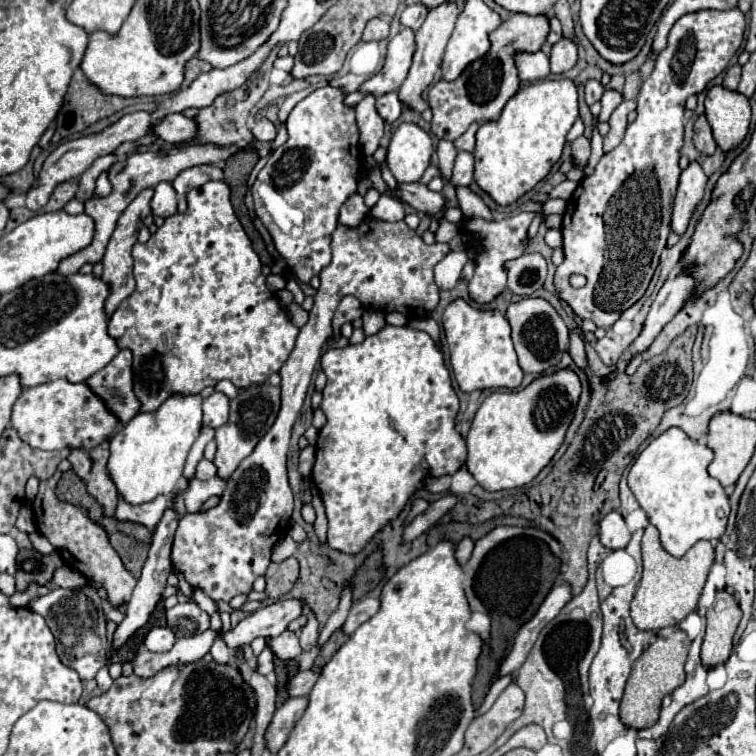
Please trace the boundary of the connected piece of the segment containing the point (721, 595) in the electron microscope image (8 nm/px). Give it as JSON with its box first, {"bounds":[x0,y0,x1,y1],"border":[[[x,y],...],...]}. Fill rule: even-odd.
{"bounds":[702,592,742,668],"border":[[[718,592],[716,602],[706,612],[706,636],[702,642],[702,664],[714,668],[724,664],[732,654],[732,636],[738,628],[742,612],[736,600],[726,592]]]}

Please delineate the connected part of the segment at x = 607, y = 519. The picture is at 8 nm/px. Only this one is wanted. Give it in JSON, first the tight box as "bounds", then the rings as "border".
{"bounds":[600,510,630,550],"border":[[[614,510],[600,520],[600,542],[610,550],[624,548],[630,542],[630,530],[620,512]]]}

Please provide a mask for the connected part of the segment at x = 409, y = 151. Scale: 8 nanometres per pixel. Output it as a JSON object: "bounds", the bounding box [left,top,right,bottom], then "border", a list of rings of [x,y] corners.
{"bounds":[386,122,432,184],"border":[[[404,122],[390,138],[386,164],[400,184],[418,182],[430,164],[432,152],[432,138],[420,126]]]}

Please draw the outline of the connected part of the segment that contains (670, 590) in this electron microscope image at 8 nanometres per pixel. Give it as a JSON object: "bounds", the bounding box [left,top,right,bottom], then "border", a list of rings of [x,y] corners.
{"bounds":[630,524,714,630],"border":[[[650,524],[644,530],[644,538],[642,538],[642,560],[644,560],[644,570],[642,570],[640,586],[634,594],[632,610],[630,610],[630,616],[636,624],[636,628],[660,630],[660,628],[682,622],[698,606],[700,592],[706,584],[708,570],[714,562],[712,542],[700,540],[682,558],[674,558],[662,548],[662,544],[658,540],[658,530]]]}

